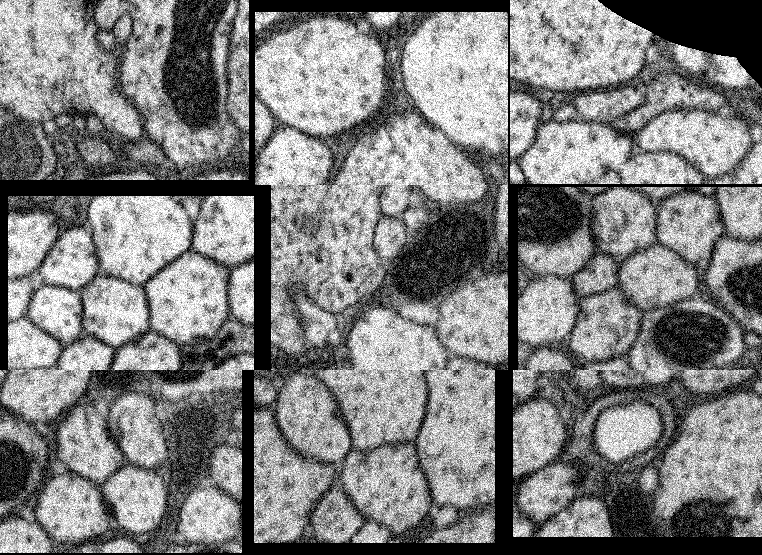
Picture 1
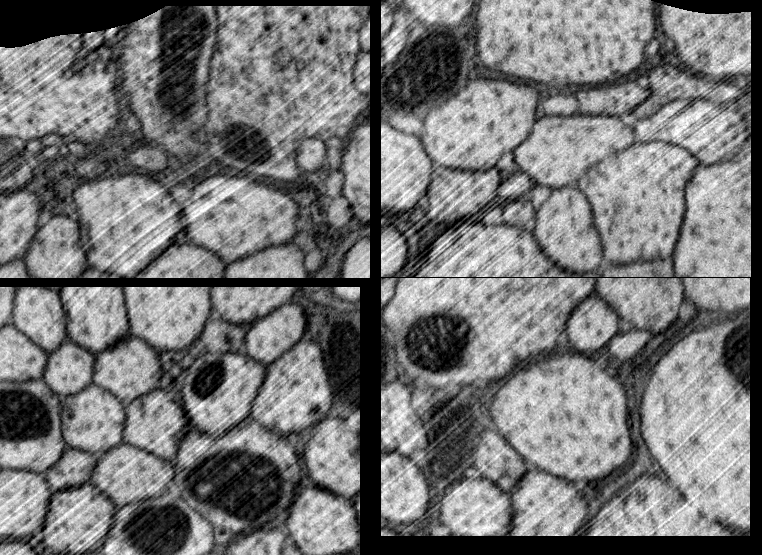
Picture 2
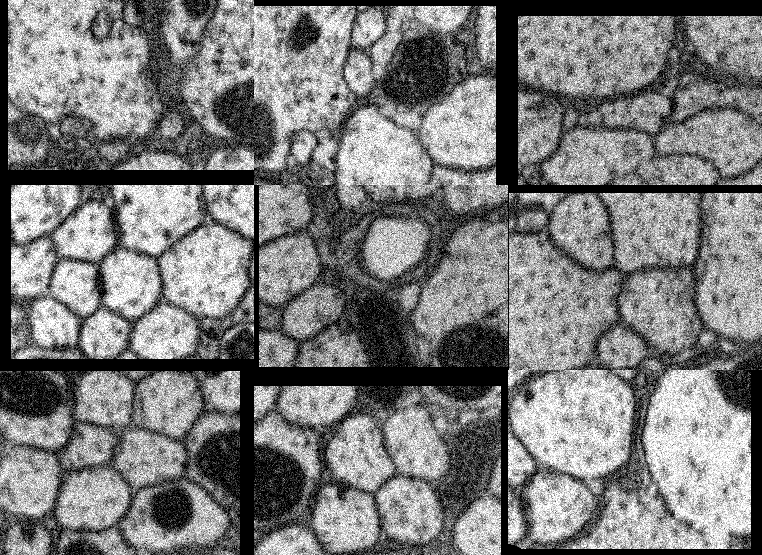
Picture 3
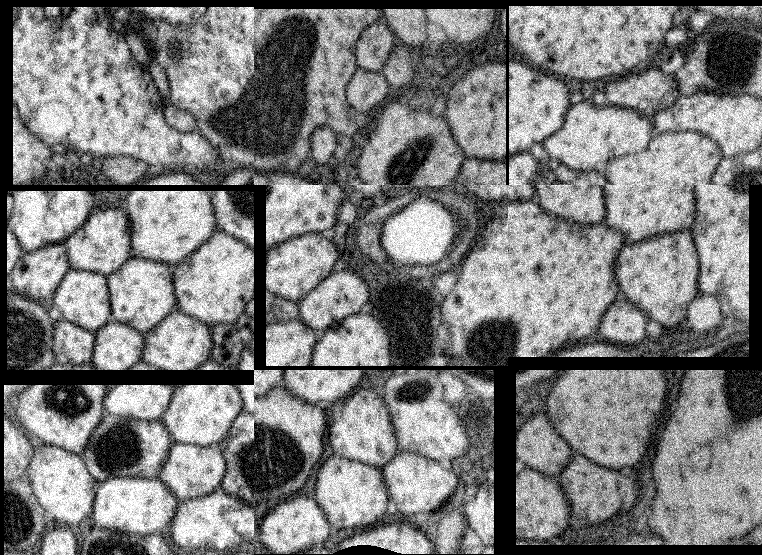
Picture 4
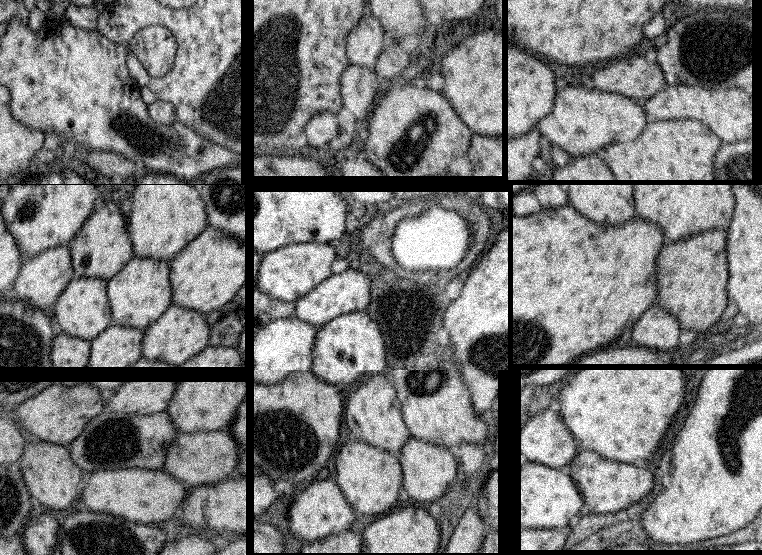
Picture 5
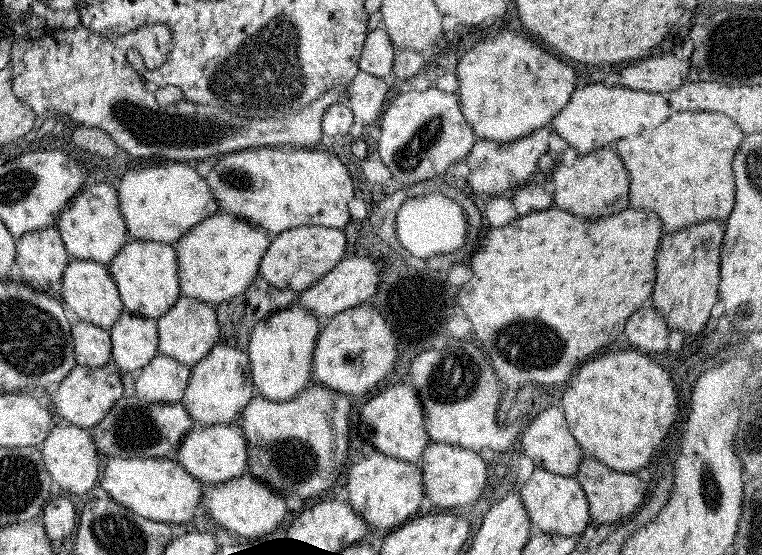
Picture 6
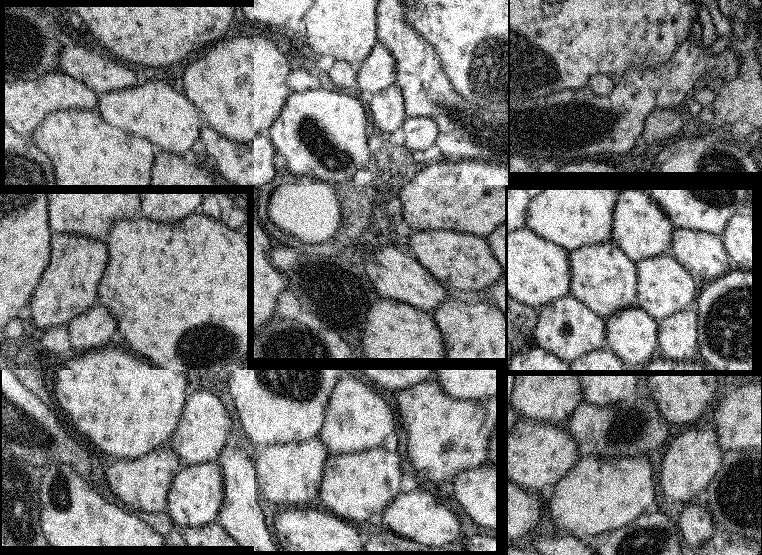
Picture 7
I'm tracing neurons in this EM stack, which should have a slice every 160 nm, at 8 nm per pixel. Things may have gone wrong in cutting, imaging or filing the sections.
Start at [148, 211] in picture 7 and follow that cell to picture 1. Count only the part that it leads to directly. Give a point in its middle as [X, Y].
[307, 413]

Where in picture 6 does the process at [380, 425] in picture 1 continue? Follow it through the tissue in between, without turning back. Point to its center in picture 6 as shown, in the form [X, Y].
[682, 168]

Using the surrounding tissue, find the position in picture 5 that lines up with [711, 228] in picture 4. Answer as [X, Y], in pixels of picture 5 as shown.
[742, 235]

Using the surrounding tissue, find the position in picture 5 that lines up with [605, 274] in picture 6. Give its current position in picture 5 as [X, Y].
[617, 272]

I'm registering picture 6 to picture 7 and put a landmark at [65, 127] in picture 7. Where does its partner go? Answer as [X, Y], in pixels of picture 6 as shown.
[713, 119]

